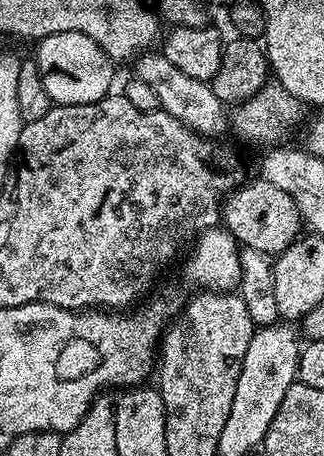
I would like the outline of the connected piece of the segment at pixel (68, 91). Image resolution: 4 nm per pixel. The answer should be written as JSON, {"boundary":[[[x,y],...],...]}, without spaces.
{"boundary":[[[60,31],[56,35],[43,37],[37,42],[36,49],[40,80],[54,105],[96,103],[111,92],[115,62],[110,60],[110,56],[100,46],[92,43],[88,35],[80,35],[80,31]]]}

